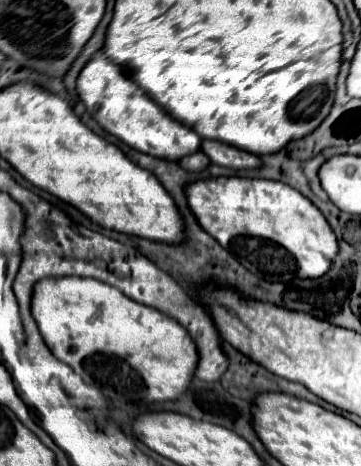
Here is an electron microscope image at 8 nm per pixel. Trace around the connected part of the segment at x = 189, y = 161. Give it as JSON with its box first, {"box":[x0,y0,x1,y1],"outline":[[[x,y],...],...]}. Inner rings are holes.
{"box":[179,150,209,170],"outline":[[[197,150],[195,154],[189,154],[189,156],[185,156],[185,158],[181,158],[179,164],[181,164],[185,170],[203,170],[203,168],[209,166],[207,156],[203,156],[201,150]]]}

